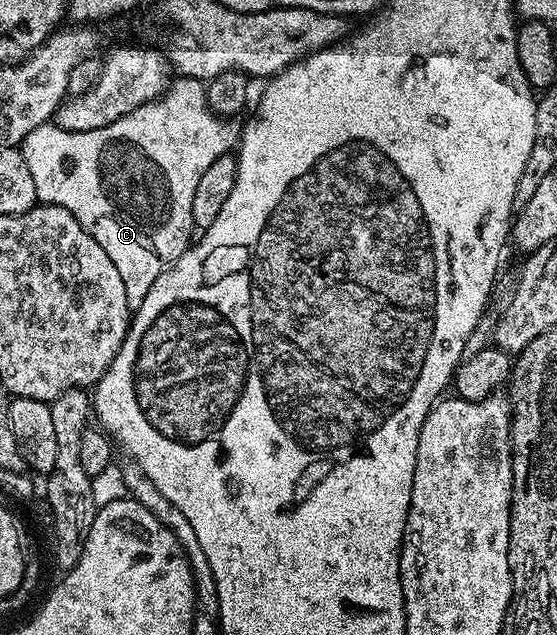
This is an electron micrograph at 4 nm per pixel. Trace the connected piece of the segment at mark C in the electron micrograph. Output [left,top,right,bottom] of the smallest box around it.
[20,78,240,310]

